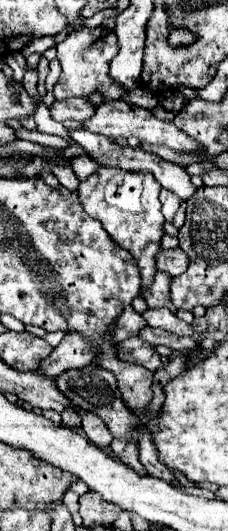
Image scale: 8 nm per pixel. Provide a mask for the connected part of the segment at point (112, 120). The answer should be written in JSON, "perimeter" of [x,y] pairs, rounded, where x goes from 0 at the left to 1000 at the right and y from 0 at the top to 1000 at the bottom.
{"perimeter":[[[491,188],[491,196],[447,196],[421,207],[421,215],[368,234],[377,234],[377,245],[447,252],[447,256],[474,256],[474,260],[500,260],[500,264],[509,260],[596,256],[623,267],[711,271],[711,275],[737,275],[737,279],[754,279],[763,286],[789,286],[789,290],[825,290],[825,286],[842,286],[842,279],[877,279],[877,271],[860,271],[816,249],[772,241],[754,230],[711,230],[658,207],[605,203],[605,200],[570,200],[544,188]]]}

